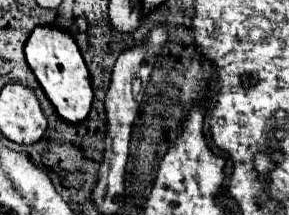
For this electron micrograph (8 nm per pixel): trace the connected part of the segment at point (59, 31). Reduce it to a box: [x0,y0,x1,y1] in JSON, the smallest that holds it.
[26,24,92,122]

